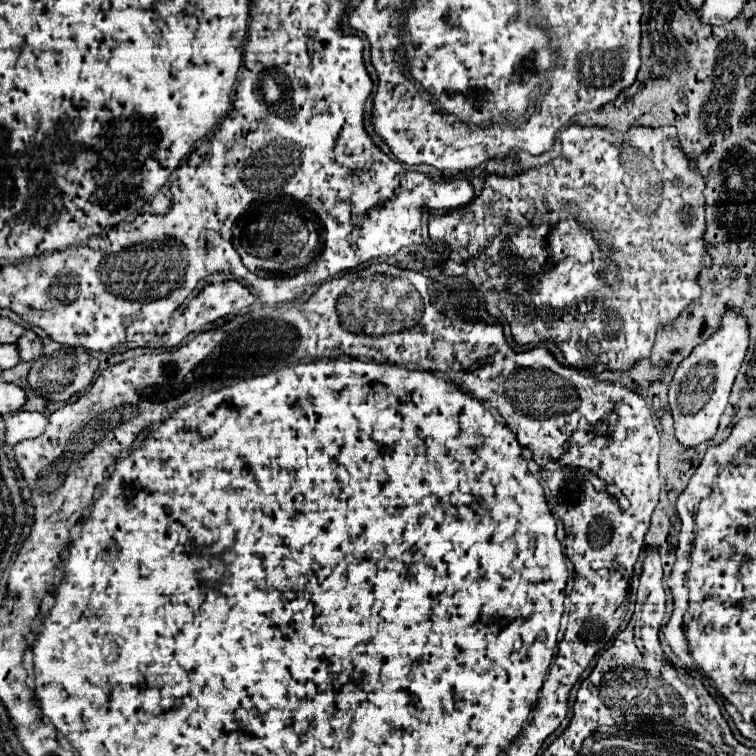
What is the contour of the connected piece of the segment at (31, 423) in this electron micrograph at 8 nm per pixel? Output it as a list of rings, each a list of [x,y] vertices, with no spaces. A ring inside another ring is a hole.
[[[20,410],[18,414],[10,416],[6,420],[6,444],[14,446],[20,440],[28,440],[28,438],[36,438],[44,432],[48,424],[48,416],[42,412],[26,412]]]

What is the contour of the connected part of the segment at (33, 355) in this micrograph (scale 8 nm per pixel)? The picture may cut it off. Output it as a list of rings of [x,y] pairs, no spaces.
[[[26,330],[26,332],[20,336],[20,340],[18,340],[16,344],[18,344],[20,358],[22,358],[24,362],[36,360],[36,358],[42,356],[42,348],[44,348],[44,346],[42,346],[40,336],[38,336],[34,330]]]

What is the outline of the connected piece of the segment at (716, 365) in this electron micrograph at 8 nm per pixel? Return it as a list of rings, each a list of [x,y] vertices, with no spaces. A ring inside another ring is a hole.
[[[726,308],[716,332],[710,334],[702,344],[698,344],[692,354],[676,368],[668,396],[674,416],[676,438],[684,446],[698,446],[702,442],[708,442],[716,434],[718,420],[728,404],[730,388],[740,370],[748,344],[750,332],[746,316],[736,308]]]

